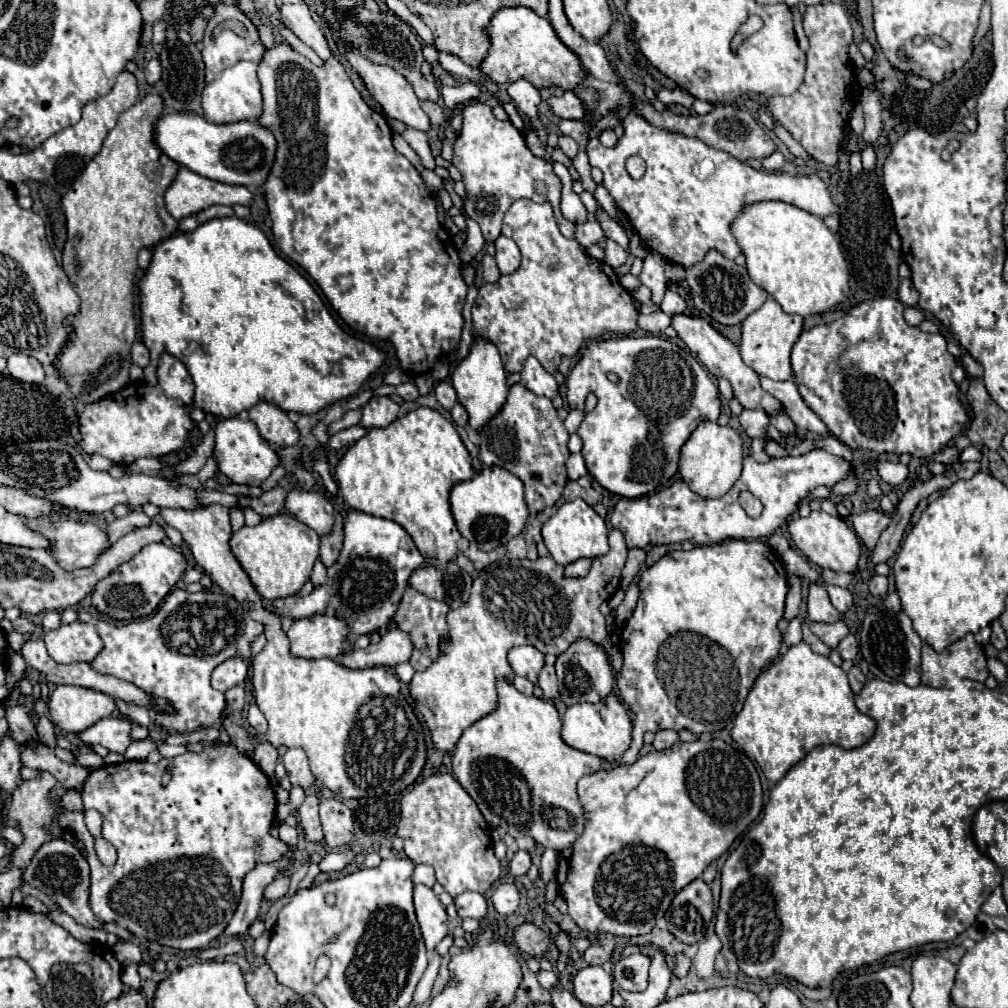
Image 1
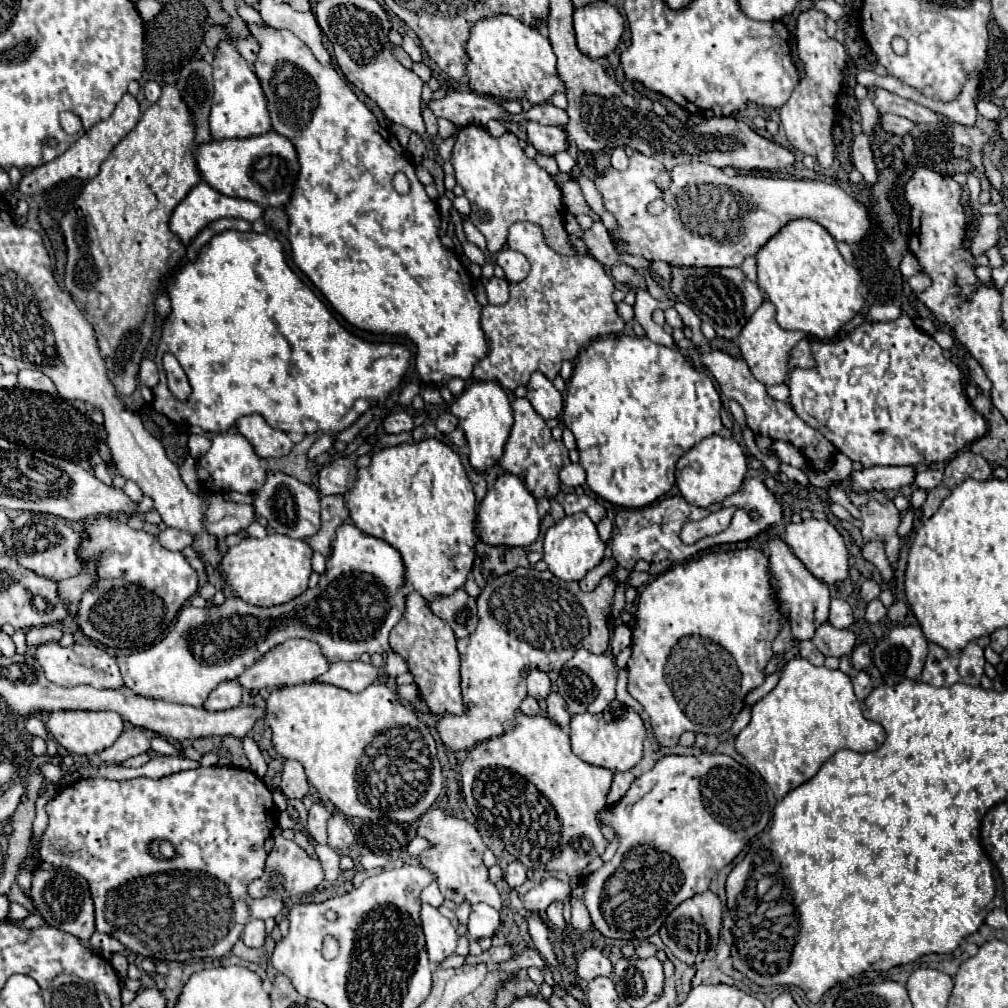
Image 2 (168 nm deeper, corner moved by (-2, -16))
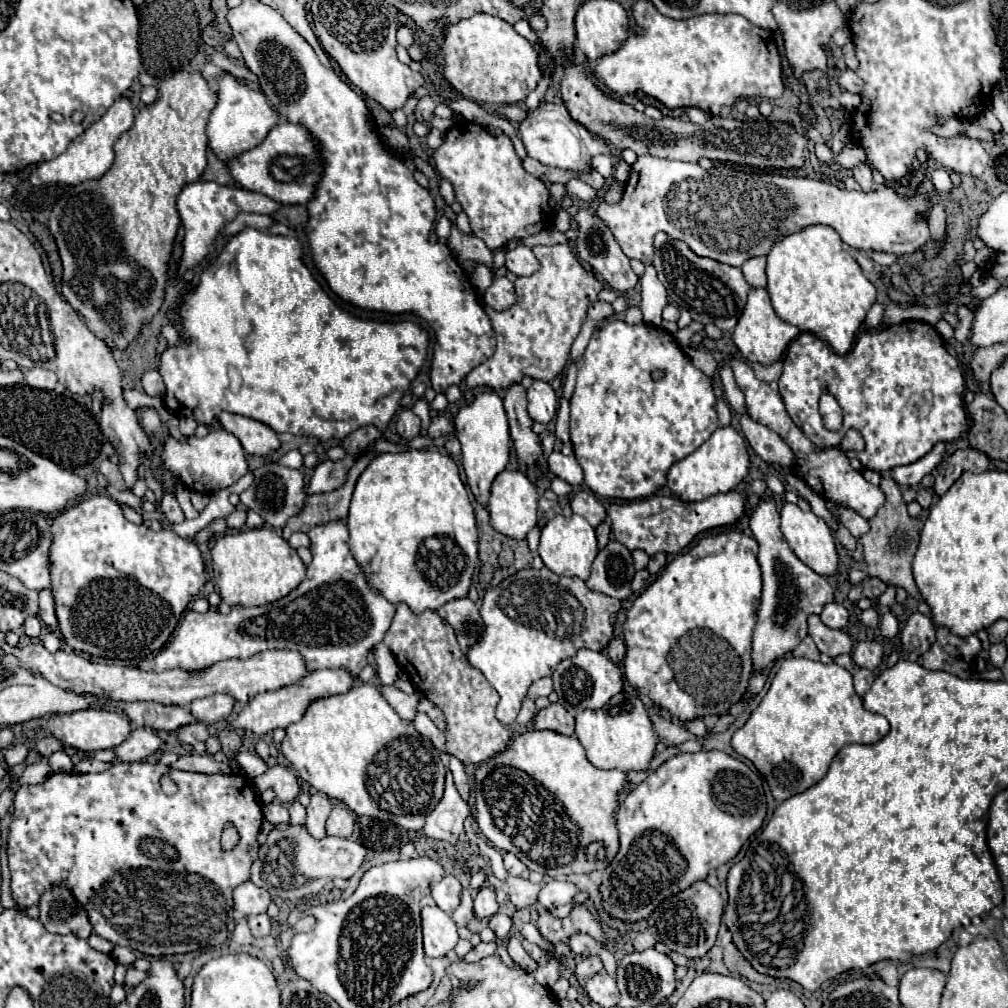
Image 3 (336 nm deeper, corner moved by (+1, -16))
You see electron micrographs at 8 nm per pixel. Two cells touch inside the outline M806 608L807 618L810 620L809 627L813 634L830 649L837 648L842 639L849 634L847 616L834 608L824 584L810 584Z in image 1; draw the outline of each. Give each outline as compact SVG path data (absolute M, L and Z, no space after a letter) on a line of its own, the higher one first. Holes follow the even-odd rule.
M811 583L808 588L806 598L807 618L814 622L832 623L837 620L846 620L846 614L840 613L834 608L828 597L825 585L821 583Z
M837 620L832 623L811 621L809 627L813 634L818 636L830 649L837 648L842 639L849 634L847 620Z

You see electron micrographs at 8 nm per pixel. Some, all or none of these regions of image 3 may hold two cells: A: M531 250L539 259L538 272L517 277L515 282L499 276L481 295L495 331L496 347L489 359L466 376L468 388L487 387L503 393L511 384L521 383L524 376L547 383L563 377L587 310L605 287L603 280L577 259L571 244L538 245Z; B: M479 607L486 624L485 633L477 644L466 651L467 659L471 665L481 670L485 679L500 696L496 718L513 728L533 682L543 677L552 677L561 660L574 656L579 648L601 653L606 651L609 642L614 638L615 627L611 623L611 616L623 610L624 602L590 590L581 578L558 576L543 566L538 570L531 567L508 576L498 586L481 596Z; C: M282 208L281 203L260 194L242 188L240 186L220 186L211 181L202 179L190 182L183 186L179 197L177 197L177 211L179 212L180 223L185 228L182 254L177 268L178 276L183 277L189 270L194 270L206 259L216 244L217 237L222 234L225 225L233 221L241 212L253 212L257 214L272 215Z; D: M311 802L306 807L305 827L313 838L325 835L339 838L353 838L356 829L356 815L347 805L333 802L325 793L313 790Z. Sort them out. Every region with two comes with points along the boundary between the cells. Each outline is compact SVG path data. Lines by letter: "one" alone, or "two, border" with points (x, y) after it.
A: two, border (514, 282), (516, 300), (508, 308), (497, 311), (490, 306), (486, 307)
B: one
C: one
D: two, border (334, 802), (325, 822), (326, 834)

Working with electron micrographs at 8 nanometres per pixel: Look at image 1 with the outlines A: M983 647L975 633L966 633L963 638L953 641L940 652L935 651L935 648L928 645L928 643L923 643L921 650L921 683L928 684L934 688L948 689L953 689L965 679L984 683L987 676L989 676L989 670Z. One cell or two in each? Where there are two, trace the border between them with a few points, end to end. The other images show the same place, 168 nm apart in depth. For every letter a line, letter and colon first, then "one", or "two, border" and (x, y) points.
A: one

